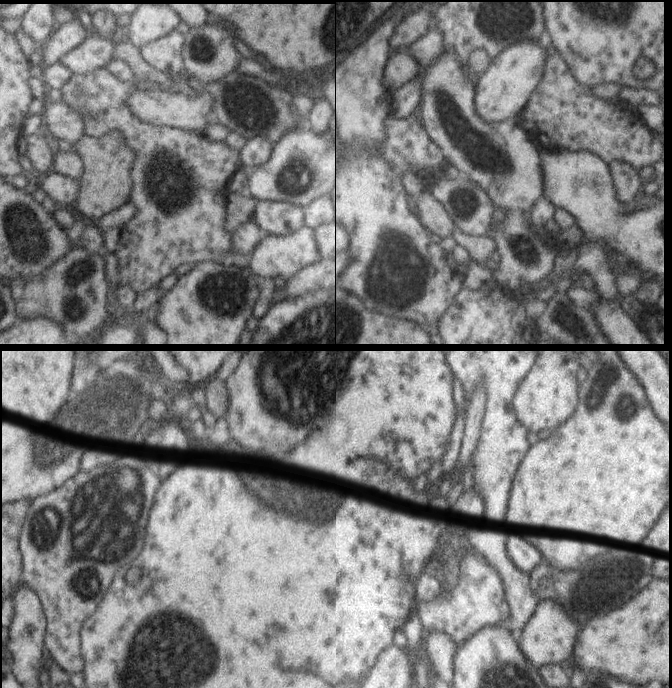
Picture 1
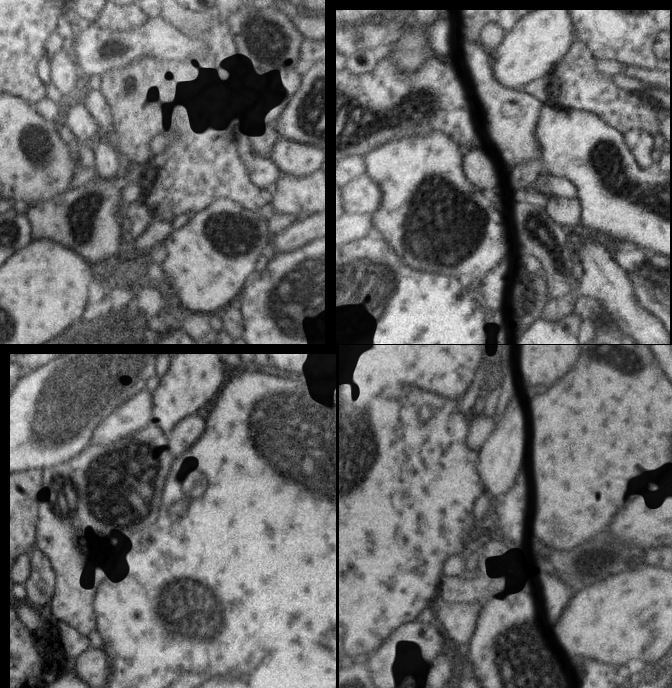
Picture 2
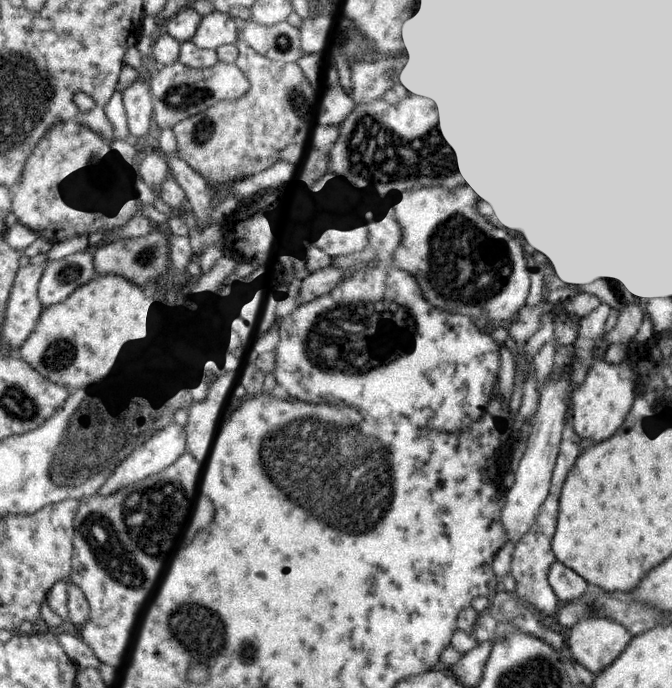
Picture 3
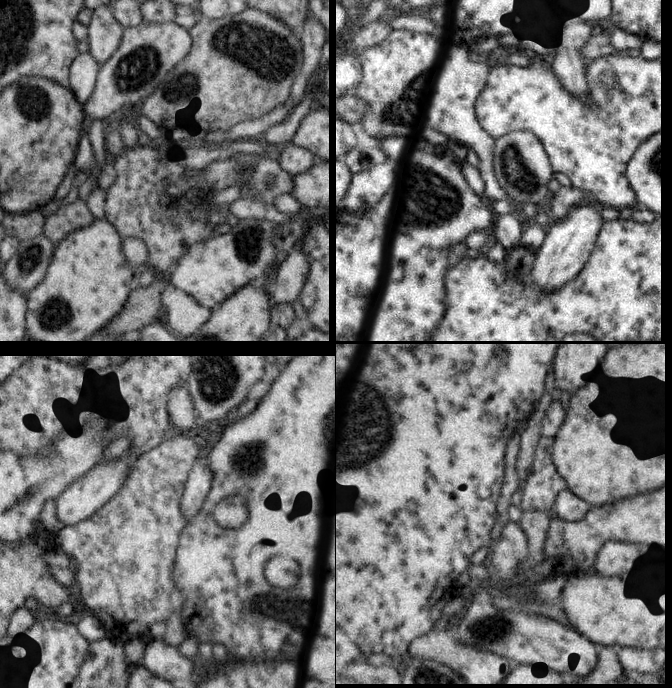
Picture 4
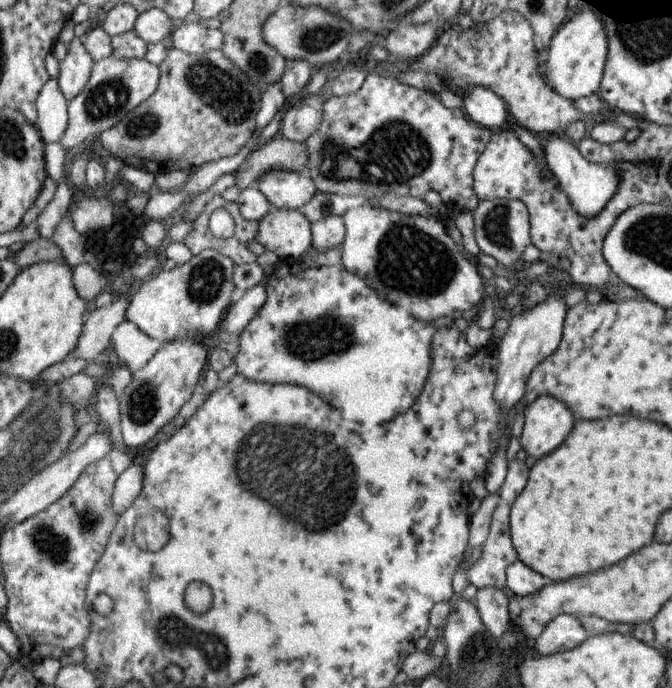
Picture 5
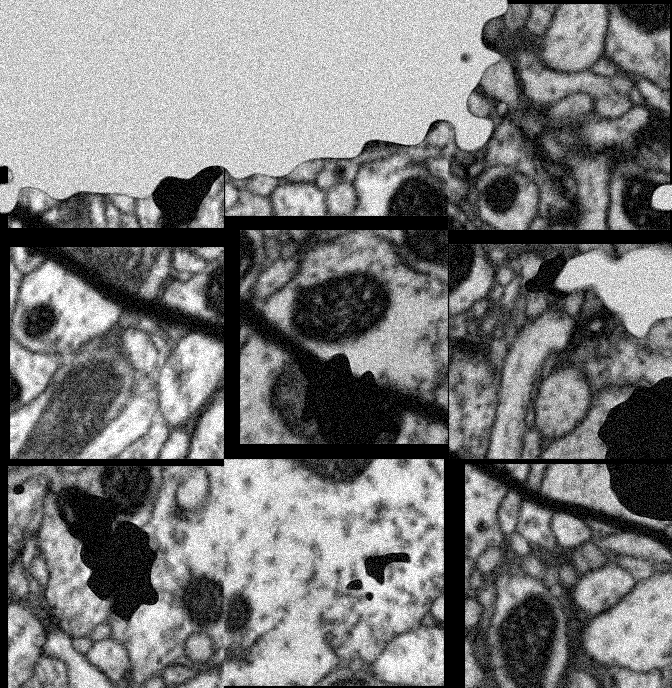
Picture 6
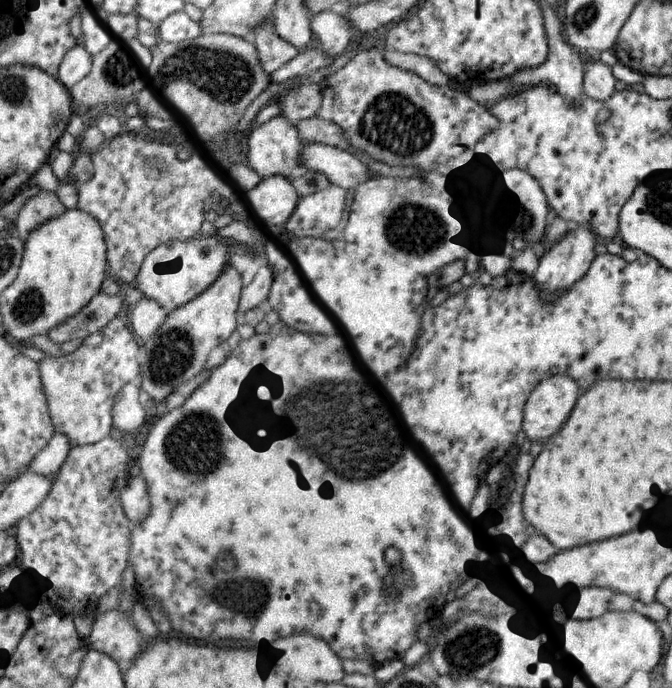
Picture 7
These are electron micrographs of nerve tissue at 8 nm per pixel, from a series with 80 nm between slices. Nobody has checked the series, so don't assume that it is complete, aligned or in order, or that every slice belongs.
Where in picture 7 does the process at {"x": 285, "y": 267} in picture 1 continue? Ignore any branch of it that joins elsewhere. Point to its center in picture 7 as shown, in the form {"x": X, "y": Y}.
{"x": 270, "y": 204}

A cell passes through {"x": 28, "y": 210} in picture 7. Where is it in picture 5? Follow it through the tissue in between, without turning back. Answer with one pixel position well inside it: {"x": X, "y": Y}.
{"x": 42, "y": 250}

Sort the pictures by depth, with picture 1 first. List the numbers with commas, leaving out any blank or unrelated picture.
1, 2, 3, 6, 5, 4, 7

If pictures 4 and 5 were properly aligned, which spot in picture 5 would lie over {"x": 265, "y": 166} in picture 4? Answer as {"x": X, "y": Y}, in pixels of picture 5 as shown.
{"x": 219, "y": 207}

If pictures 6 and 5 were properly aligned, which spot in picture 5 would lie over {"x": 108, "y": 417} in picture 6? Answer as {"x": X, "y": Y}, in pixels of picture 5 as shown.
{"x": 71, "y": 443}

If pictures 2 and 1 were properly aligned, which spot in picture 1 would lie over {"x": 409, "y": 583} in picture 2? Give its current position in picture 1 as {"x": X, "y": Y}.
{"x": 389, "y": 610}

